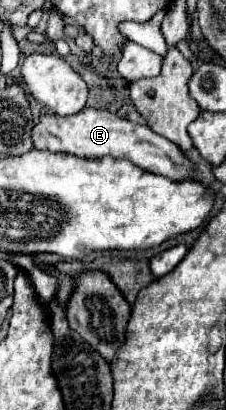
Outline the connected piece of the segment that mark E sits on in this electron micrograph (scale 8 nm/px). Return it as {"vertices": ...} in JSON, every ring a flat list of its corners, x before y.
{"vertices":[[84,108,80,110,80,114,74,114,72,118,60,118,58,114,44,112,40,116,40,122,32,130,32,140,34,140,34,148,50,150,50,152,66,152,86,158,102,158,102,156,126,158,146,172,160,174,172,180,188,180,196,176,194,174,196,170,190,164,190,160,170,140,152,132,144,124,134,124,102,108]]}

